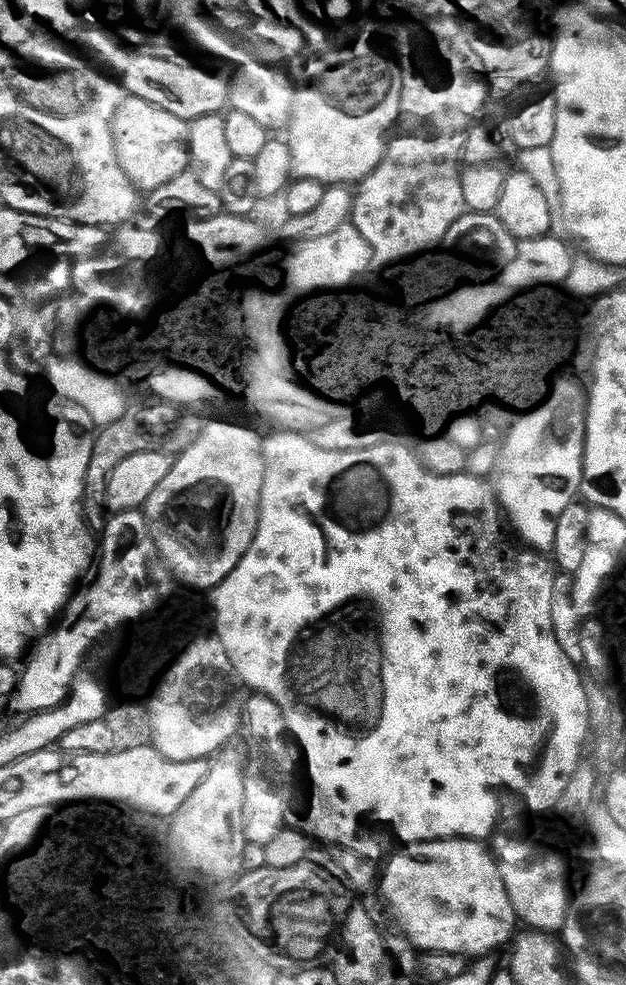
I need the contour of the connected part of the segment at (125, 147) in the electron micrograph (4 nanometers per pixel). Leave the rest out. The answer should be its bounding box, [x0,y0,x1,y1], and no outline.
[118,96,186,190]

